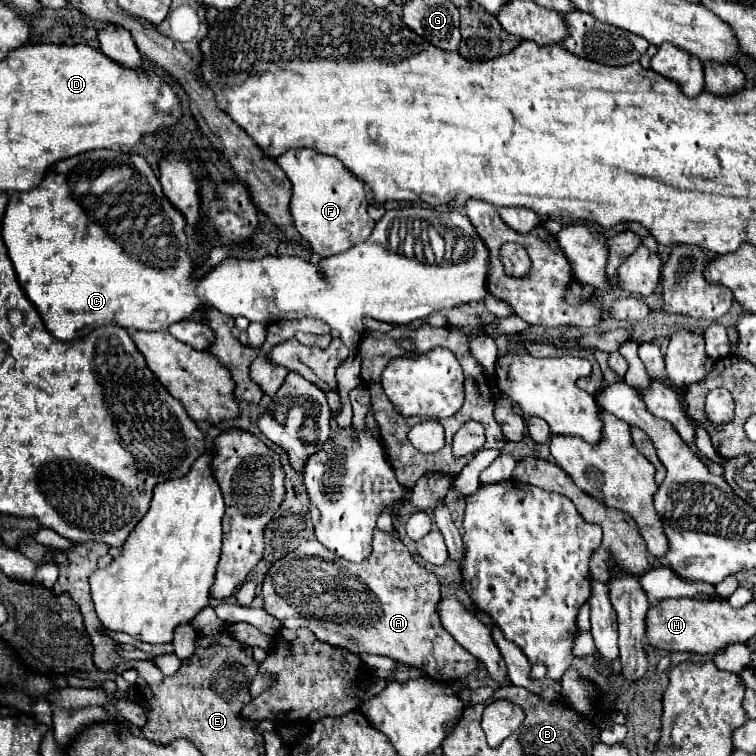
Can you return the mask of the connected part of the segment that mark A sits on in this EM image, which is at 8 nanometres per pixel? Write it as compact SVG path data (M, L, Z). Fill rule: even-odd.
M375 530L373 534L373 552L365 562L355 564L343 558L337 558L317 540L305 540L285 558L277 560L265 574L263 588L263 608L275 616L285 628L309 628L321 642L329 642L341 648L349 648L357 654L379 654L399 660L407 666L425 666L431 678L449 682L459 674L475 670L477 658L471 656L459 642L443 628L437 604L441 600L439 580L435 574L419 566L407 546L399 540L393 540L389 534Z

